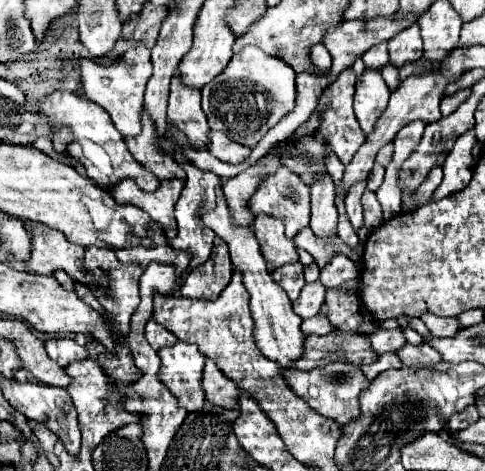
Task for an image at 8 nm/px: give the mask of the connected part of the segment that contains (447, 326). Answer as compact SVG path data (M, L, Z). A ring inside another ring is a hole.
M430 313L422 315L420 319L422 319L424 325L430 329L430 333L432 333L434 337L440 337L440 339L442 339L442 337L452 337L452 335L460 333L460 327L462 327L456 319L436 317L436 315L430 315Z

